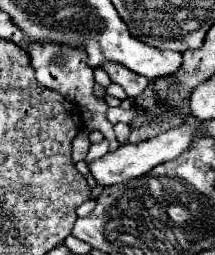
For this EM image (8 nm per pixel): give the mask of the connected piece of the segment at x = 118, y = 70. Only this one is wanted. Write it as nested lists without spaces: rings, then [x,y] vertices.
[[[103,63],[103,69],[109,73],[113,83],[119,83],[125,89],[127,97],[131,97],[131,99],[141,95],[141,91],[149,85],[149,79],[145,79],[143,75],[137,75],[117,63]]]

